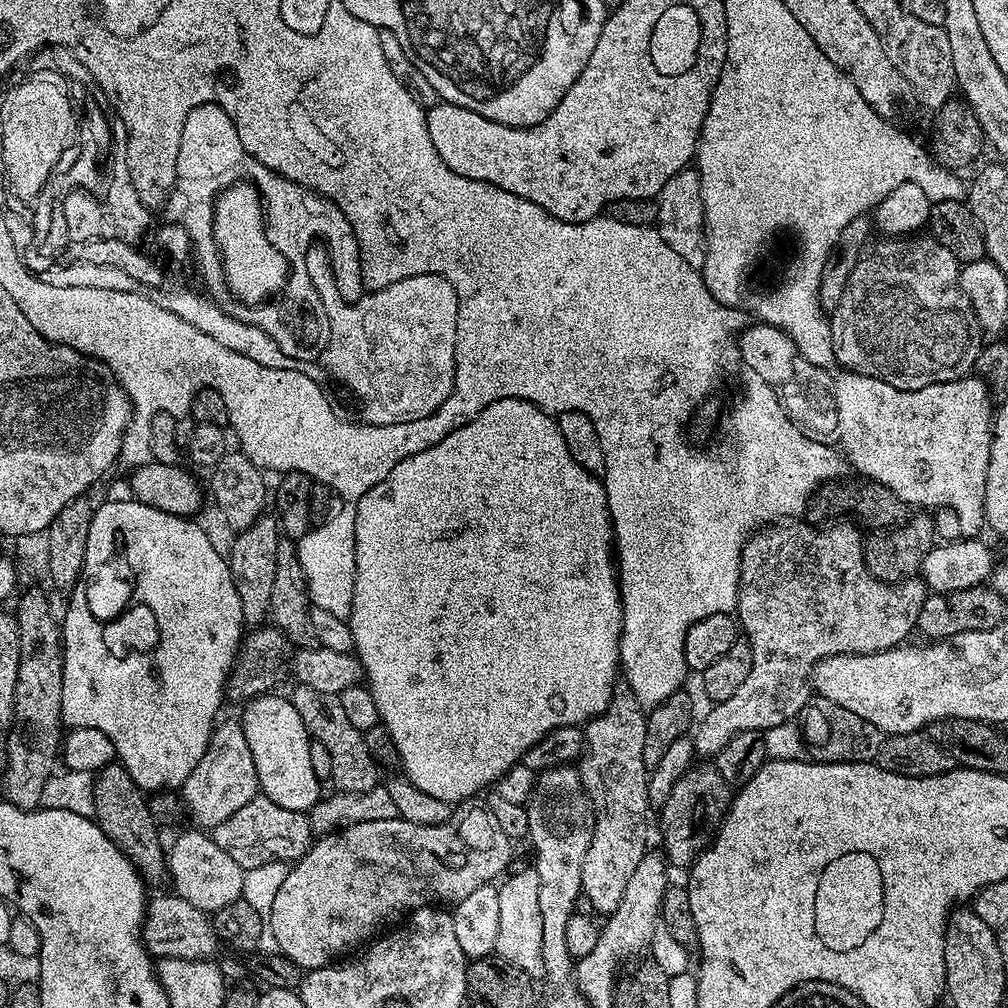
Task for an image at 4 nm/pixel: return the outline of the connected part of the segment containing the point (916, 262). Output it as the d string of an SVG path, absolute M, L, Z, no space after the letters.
M928 234L917 235L911 242L904 238L880 238L877 244L869 243L848 275L838 306L830 312L836 364L860 376L886 382L905 394L969 375L982 347L982 329L970 300L962 294L961 267L954 254Z

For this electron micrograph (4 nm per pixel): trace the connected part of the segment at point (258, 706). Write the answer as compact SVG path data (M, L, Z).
M276 695L256 696L243 705L244 713L238 716L242 734L246 734L250 755L254 757L262 795L285 810L308 814L322 799L322 782L310 764L311 739L291 699Z

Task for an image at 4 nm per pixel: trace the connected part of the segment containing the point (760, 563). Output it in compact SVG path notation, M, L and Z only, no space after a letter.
M776 522L771 526L761 527L749 536L744 544L744 549L740 551L740 589L738 590L734 612L738 617L738 624L742 629L743 639L748 641L750 650L752 651L752 665L750 666L750 674L746 677L746 682L742 682L742 686L738 686L738 691L730 698L713 703L711 705L712 709L701 718L700 725L698 725L699 720L695 725L695 728L697 727L696 733L694 733L694 728L690 739L697 757L716 757L722 750L722 746L726 746L726 742L730 742L730 738L734 738L739 732L759 732L770 726L782 726L783 724L795 721L799 717L800 712L809 703L810 677L812 675L812 667L817 662L824 660L827 656L838 656L841 654L845 656L868 656L872 652L885 652L888 648L903 645L909 639L907 636L911 632L914 632L916 628L918 614L922 614L922 602L930 595L929 589L926 587L923 579L909 578L900 581L899 584L887 584L884 580L874 578L864 561L864 543L859 530L855 528L855 526L857 527L855 523L834 522L829 526L823 527L826 529L818 531L814 529L817 527L814 527L811 523L796 523L800 522Z

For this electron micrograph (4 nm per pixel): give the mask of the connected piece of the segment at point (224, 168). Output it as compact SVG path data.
M200 104L190 110L180 131L178 164L175 167L175 186L184 186L184 196L212 197L212 184L226 180L235 185L242 174L246 153L236 134L236 124L218 104Z

